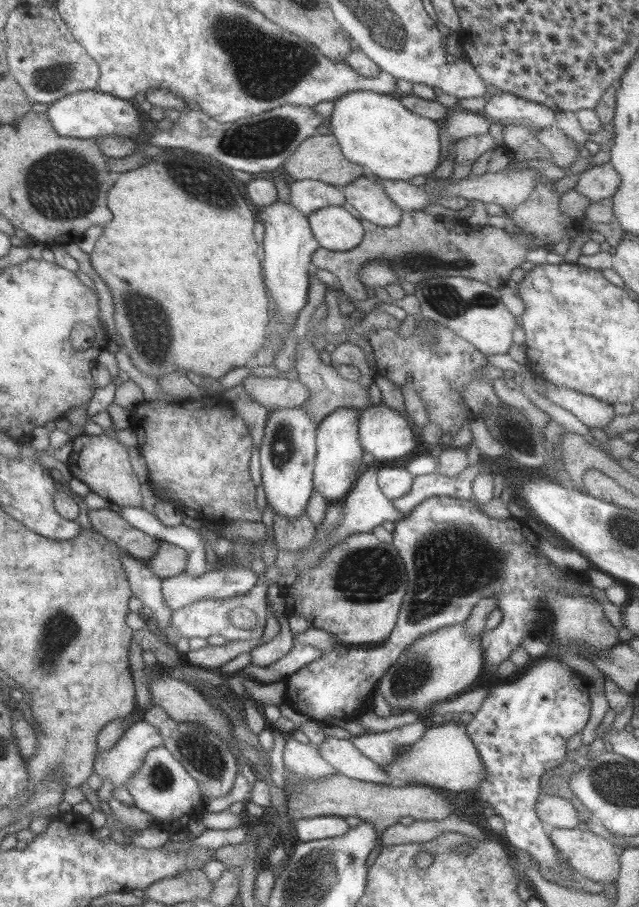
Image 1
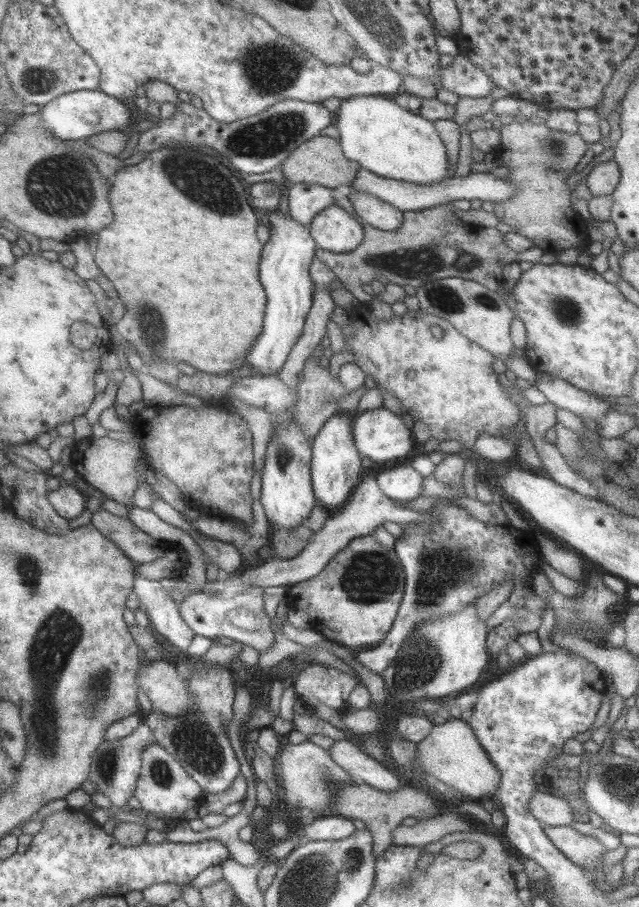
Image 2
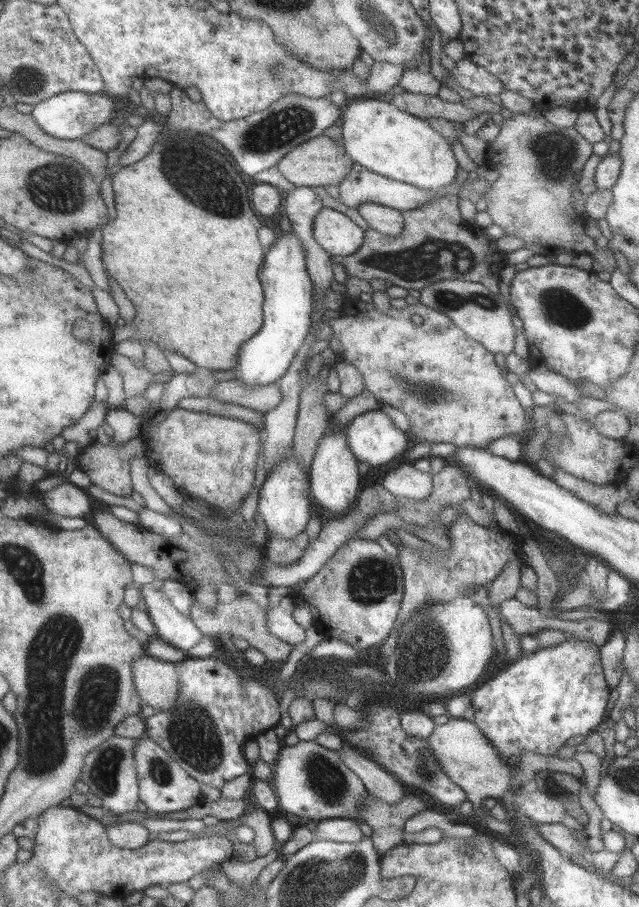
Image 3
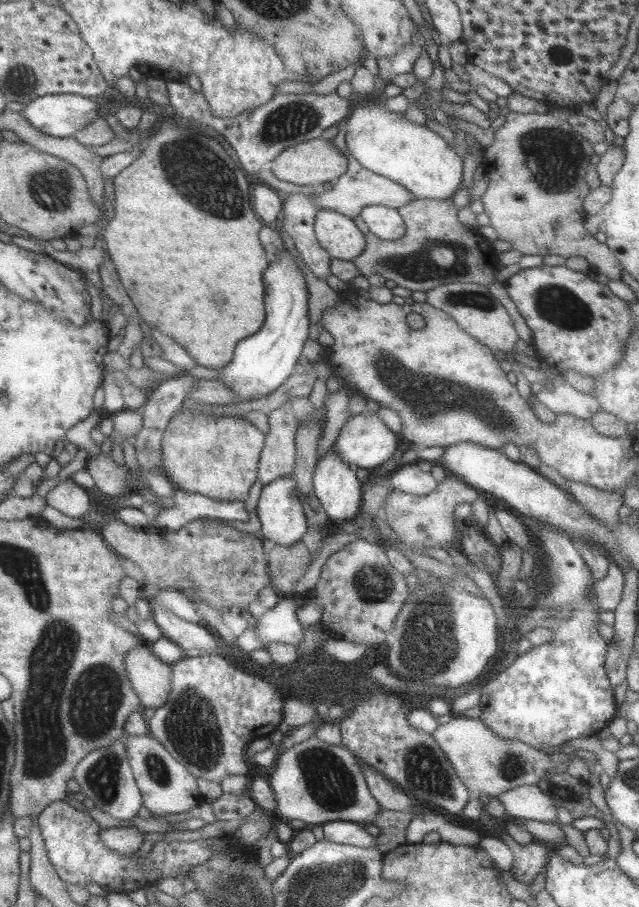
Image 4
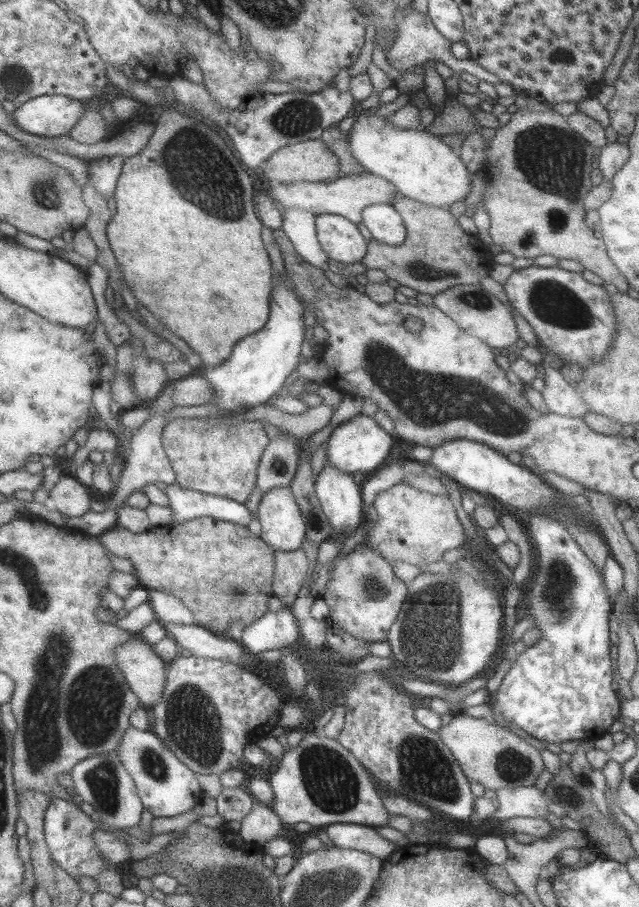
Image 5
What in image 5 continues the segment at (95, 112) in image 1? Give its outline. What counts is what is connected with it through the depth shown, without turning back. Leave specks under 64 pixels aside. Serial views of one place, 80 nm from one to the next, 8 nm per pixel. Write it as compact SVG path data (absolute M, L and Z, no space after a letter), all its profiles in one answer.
M41 95L20 104L12 113L15 126L44 137L68 134L86 111L86 105L63 95Z

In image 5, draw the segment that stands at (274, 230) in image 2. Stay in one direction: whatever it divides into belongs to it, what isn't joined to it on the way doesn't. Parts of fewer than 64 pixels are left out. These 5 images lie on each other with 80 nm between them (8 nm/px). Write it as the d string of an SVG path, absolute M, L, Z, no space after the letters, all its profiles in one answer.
M273 275L273 290L269 296L268 320L260 331L238 339L229 358L219 366L205 367L204 377L211 384L211 404L223 410L256 407L281 390L288 376L296 368L303 342L303 308L289 276Z

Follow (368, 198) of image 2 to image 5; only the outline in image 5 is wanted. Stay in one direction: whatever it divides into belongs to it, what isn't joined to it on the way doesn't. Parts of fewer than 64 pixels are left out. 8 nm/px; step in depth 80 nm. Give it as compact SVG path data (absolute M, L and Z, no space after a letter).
M371 204L361 211L362 222L373 239L388 245L404 242L406 228L391 204Z

